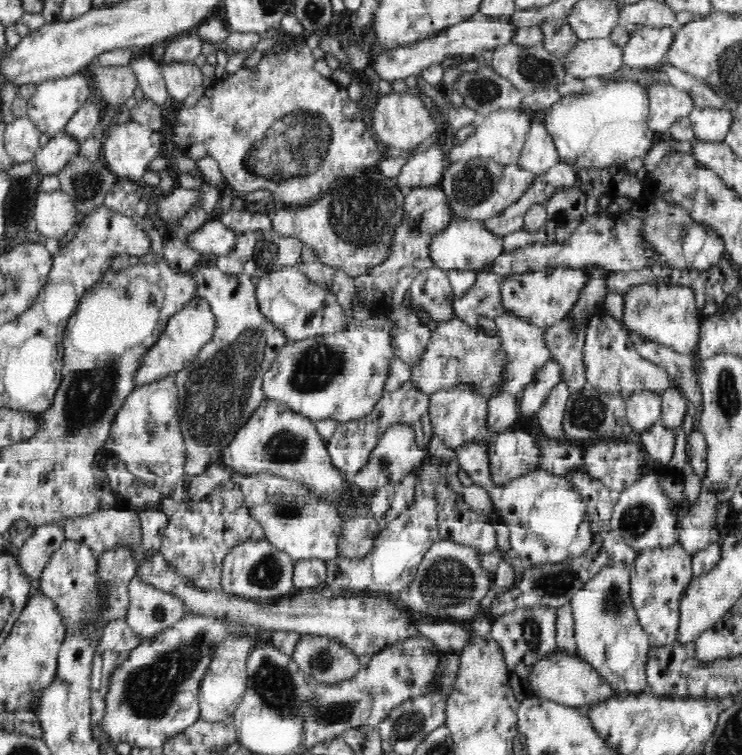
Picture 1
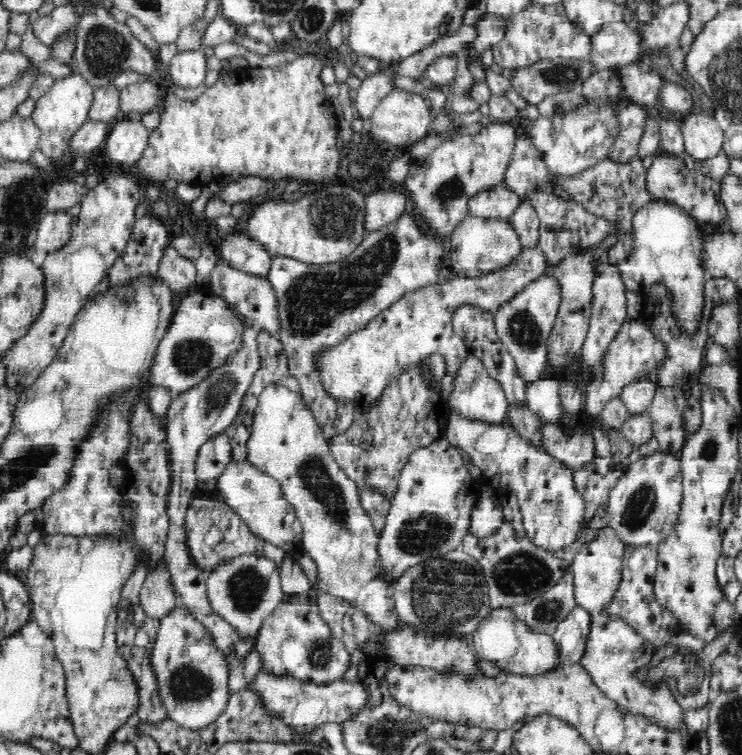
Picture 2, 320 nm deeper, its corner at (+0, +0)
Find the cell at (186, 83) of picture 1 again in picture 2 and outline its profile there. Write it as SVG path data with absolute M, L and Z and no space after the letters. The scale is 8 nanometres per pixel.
M204 48L178 52L166 68L172 84L188 89L197 87L204 82L207 58Z

